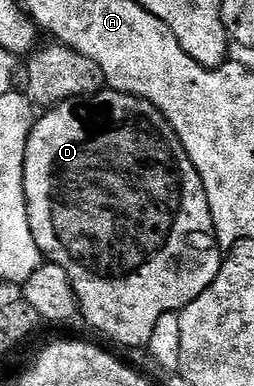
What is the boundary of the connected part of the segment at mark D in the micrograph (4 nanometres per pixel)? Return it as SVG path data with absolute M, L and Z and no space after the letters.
M101 90L93 96L85 96L83 100L67 100L57 104L47 109L43 115L41 120L39 117L33 123L24 159L25 194L34 241L45 261L62 266L62 270L66 270L82 320L84 316L90 327L97 328L102 335L109 336L128 348L147 349L150 334L154 334L154 326L158 326L158 318L162 318L162 314L179 313L187 304L194 302L194 298L202 295L220 272L222 249L216 240L216 227L212 221L210 202L206 198L202 178L194 162L190 162L170 122L166 122L163 114L149 100L125 92Z

